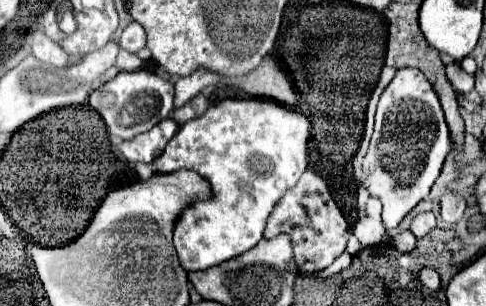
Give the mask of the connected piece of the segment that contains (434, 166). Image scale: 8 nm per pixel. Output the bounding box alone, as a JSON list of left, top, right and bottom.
[359,67,449,229]

